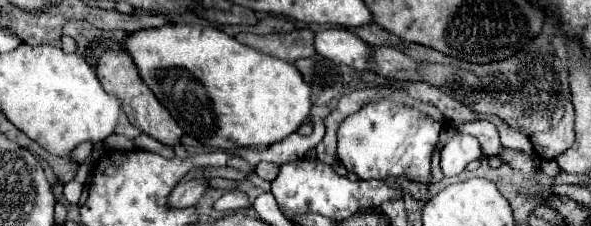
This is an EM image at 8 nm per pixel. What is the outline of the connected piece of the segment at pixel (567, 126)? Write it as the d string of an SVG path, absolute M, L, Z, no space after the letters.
M571 103L565 105L565 115L555 129L545 131L545 133L535 133L531 137L535 155L545 157L545 159L557 157L559 153L569 149L573 141L575 141L575 131L573 131L573 105Z

